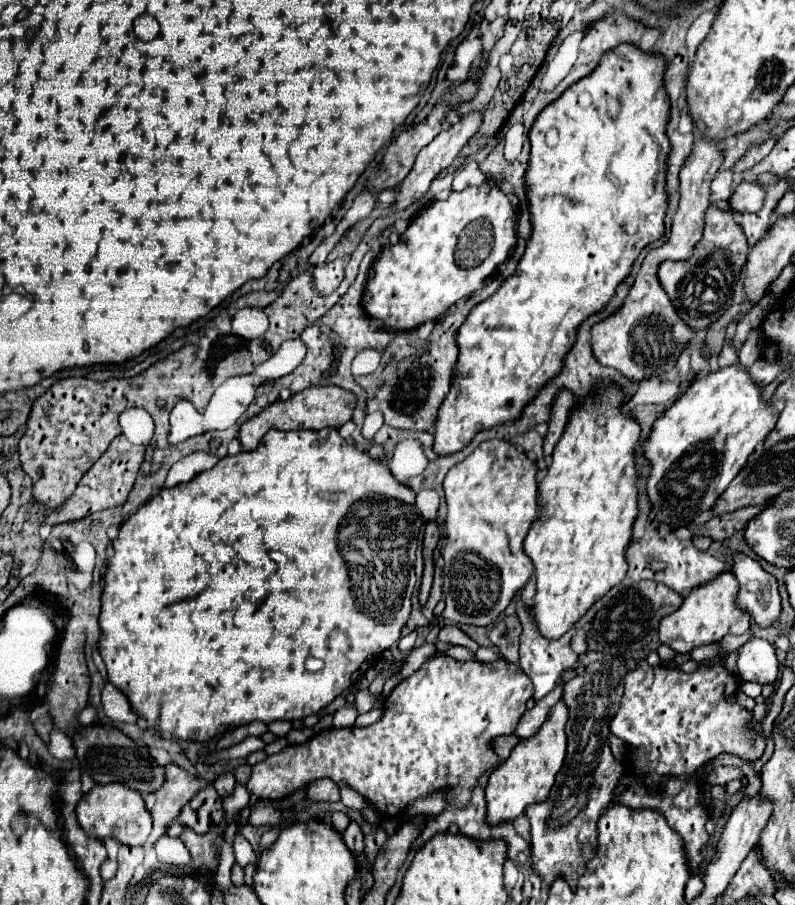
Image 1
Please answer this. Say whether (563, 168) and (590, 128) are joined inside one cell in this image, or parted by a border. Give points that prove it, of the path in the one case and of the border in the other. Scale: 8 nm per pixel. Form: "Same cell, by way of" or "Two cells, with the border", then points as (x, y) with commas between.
Same cell, by way of (578, 144)

